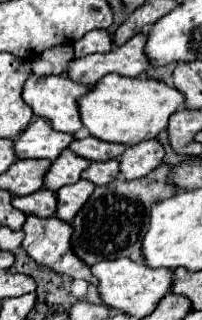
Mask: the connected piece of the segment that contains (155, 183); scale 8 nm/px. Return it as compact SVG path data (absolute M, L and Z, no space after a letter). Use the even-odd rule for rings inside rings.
M161 164L139 180L117 178L105 186L97 186L87 204L73 218L75 254L89 266L123 256L141 260L141 238L145 238L145 230L149 230L149 206L179 192L179 188L169 180L169 174L171 166Z

